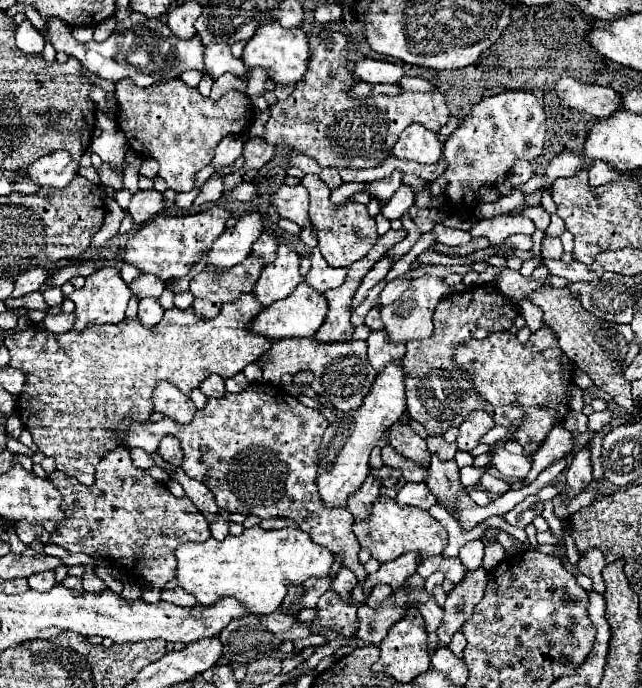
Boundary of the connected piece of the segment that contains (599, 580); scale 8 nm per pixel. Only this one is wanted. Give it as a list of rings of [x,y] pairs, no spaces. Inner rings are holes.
[[[591,549],[591,551],[583,553],[583,555],[581,555],[581,561],[579,561],[579,565],[577,565],[577,569],[579,569],[583,575],[587,575],[587,577],[593,579],[593,589],[595,589],[597,593],[601,593],[601,595],[605,593],[605,581],[603,581],[603,577],[601,577],[601,571],[603,571],[605,565],[607,565],[605,555],[603,555],[601,551],[597,551],[597,549]]]

